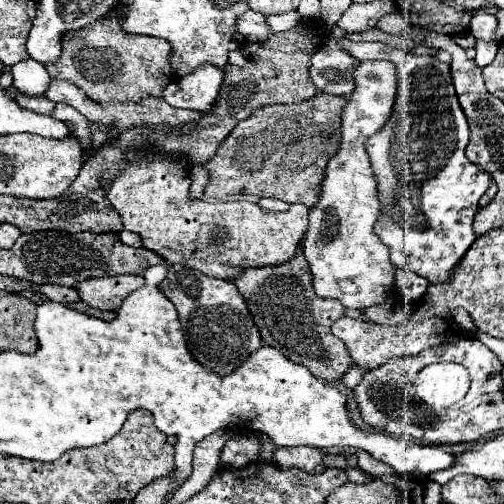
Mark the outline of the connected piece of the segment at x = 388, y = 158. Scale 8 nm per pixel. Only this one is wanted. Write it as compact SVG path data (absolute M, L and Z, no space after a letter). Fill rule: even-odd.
M396 49L396 53L386 55L386 59L398 69L398 97L394 113L388 123L366 143L366 151L378 179L378 195L382 205L374 223L374 233L390 249L390 259L396 267L404 267L424 275L430 283L436 283L448 279L454 265L474 243L476 235L472 231L472 221L478 211L478 201L490 185L490 175L484 169L474 167L474 163L470 163L464 155L470 129L456 99L448 63L438 63L432 57L402 57L402 53L404 51Z

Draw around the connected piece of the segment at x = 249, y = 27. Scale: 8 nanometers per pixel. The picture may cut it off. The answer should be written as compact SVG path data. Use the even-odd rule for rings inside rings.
M246 11L240 19L238 19L238 31L248 39L248 41L256 41L256 43L262 43L266 41L272 31L270 31L270 25L266 23L266 17L256 13L256 11Z

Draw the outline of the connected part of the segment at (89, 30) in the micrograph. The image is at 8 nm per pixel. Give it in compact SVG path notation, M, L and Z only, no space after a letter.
M106 15L84 29L68 31L62 37L60 61L46 69L52 79L74 83L94 103L140 103L146 97L164 97L164 89L172 81L170 53L172 45L166 39L126 33L118 15Z

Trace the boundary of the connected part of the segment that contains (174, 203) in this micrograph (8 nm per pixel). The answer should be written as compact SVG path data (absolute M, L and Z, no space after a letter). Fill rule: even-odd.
M176 159L174 163L168 163L168 161L138 161L138 163L126 163L124 165L124 171L120 177L116 177L116 181L112 183L112 187L108 189L108 199L112 203L112 207L122 215L122 223L124 223L124 229L128 231L134 231L142 237L142 245L154 253L158 253L162 259L166 259L168 263L178 263L178 265L190 265L190 267L196 267L200 269L204 275L210 275L210 277L216 277L216 279L226 279L226 281L234 281L236 277L240 277L248 267L274 267L274 265L284 265L292 259L292 255L296 255L298 251L298 245L300 241L304 239L306 235L306 227L308 227L308 207L306 205L290 205L288 211L264 211L260 205L252 203L252 201L234 201L234 203L206 203L202 199L192 199L190 197L190 177L188 177L188 167L184 163L184 159Z

